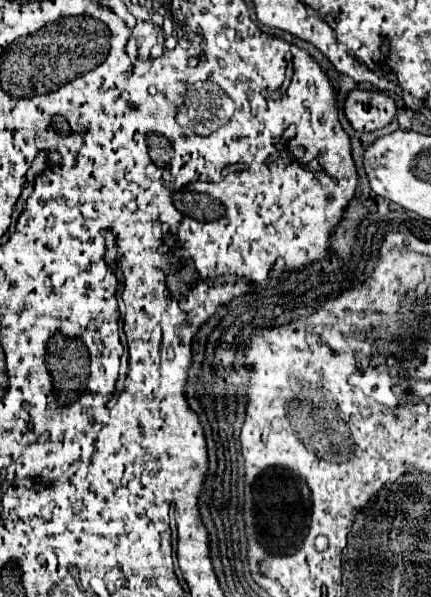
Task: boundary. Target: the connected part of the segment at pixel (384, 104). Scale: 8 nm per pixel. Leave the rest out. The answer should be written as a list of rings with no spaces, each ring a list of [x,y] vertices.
[[[353,89],[345,97],[345,117],[355,131],[383,129],[395,117],[395,101],[379,91]]]

